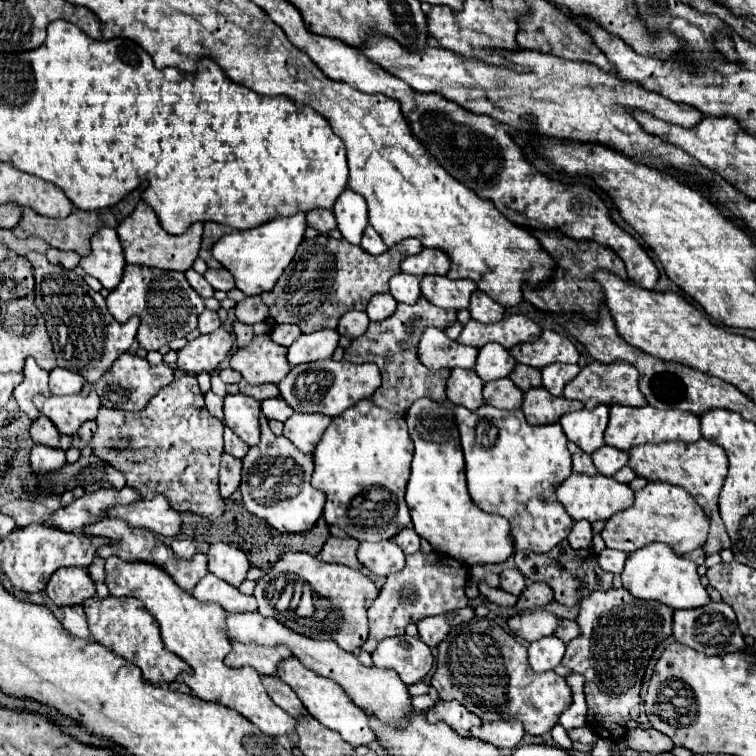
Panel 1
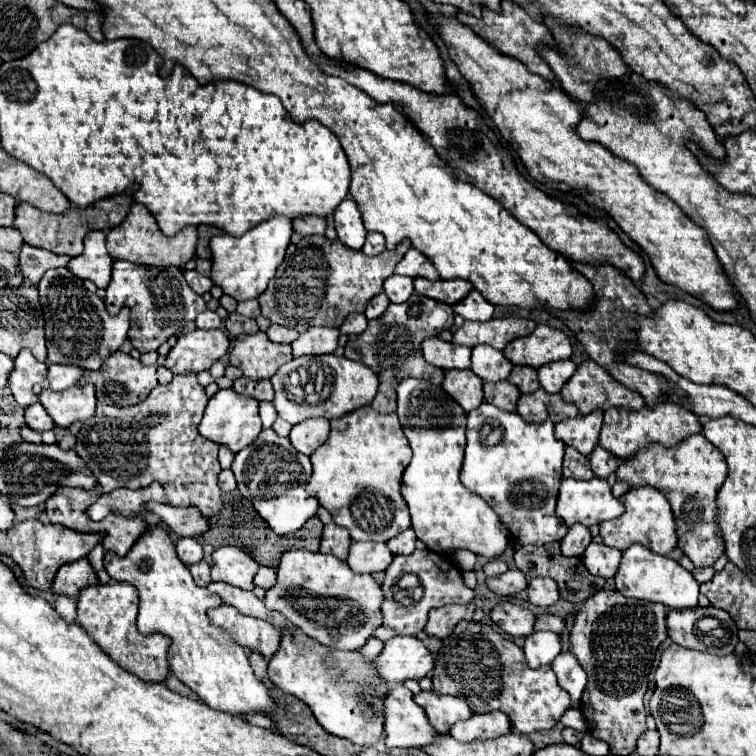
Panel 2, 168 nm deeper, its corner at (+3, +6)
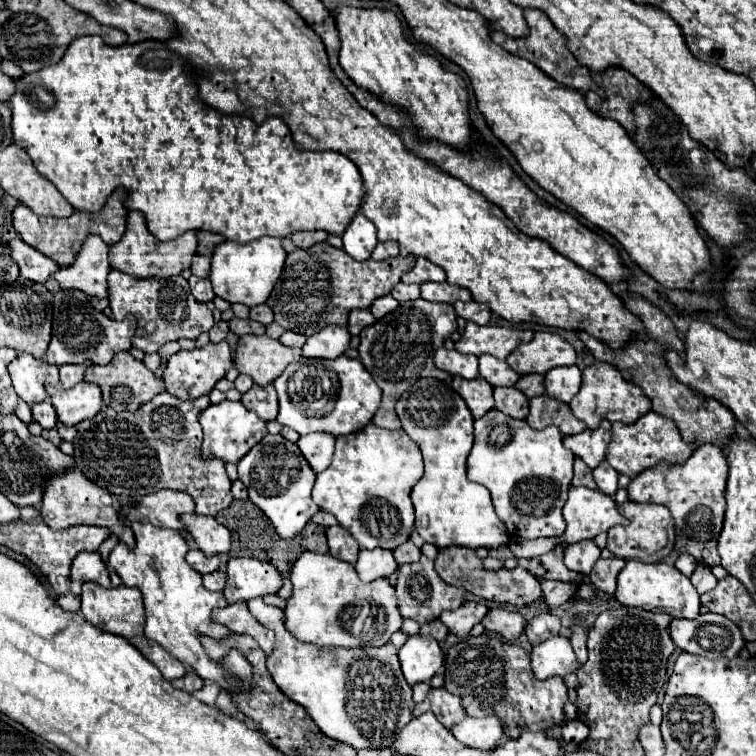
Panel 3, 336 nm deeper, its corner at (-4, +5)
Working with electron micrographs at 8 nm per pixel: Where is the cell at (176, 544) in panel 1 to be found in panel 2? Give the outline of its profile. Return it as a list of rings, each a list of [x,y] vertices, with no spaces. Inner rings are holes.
[[[179,539],[177,541],[177,555],[185,565],[199,563],[203,559],[203,549],[197,539]]]

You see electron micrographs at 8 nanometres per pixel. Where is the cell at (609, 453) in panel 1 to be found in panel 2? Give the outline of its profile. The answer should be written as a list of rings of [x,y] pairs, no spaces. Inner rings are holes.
[[[595,447],[595,451],[589,455],[589,465],[595,477],[599,479],[607,479],[619,465],[619,459],[615,459],[609,451],[605,451],[603,447]]]

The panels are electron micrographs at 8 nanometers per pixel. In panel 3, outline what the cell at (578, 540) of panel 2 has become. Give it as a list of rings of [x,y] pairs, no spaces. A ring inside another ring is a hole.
[[[584,540],[578,544],[570,544],[564,550],[564,564],[580,574],[590,574],[594,562],[600,558],[600,548],[594,540]]]

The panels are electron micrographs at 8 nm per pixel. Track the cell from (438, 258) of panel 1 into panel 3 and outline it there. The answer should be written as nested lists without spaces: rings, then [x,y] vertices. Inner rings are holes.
[[[416,258],[416,264],[410,272],[402,276],[404,282],[414,282],[414,284],[424,284],[424,282],[446,282],[444,270],[440,266],[432,264],[428,258]]]

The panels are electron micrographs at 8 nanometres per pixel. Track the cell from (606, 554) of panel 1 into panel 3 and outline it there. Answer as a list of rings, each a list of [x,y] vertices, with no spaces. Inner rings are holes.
[[[610,556],[610,558],[598,558],[594,568],[592,568],[592,584],[600,590],[604,590],[606,594],[614,594],[616,592],[616,578],[618,572],[624,568],[624,560]]]

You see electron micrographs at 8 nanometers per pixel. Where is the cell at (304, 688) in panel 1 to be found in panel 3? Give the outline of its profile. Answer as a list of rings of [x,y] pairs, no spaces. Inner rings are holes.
[[[262,598],[246,600],[246,606],[248,606],[250,614],[260,624],[264,624],[266,628],[276,632],[276,646],[266,662],[276,686],[290,700],[302,704],[326,736],[330,736],[338,742],[350,744],[356,750],[360,750],[360,748],[388,748],[394,744],[396,732],[410,720],[410,714],[412,714],[412,686],[402,676],[400,662],[398,662],[398,650],[392,644],[386,644],[382,648],[362,646],[356,650],[304,644],[302,640],[298,640],[284,628],[284,612],[280,608],[268,606]]]

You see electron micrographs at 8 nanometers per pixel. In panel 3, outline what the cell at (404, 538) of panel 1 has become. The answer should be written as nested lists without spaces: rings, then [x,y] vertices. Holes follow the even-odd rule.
[[[406,540],[404,544],[400,544],[400,546],[394,550],[394,558],[396,558],[398,564],[418,562],[418,558],[420,558],[420,548],[418,548],[412,540]]]

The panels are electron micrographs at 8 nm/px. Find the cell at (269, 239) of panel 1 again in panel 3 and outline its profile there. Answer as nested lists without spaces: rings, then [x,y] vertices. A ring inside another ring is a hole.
[[[262,236],[248,244],[238,244],[238,242],[226,240],[216,246],[214,256],[212,256],[210,282],[212,282],[214,294],[232,304],[234,302],[246,304],[248,308],[264,304],[268,300],[276,280],[282,274],[284,260],[286,260],[286,250],[282,246],[282,238]]]

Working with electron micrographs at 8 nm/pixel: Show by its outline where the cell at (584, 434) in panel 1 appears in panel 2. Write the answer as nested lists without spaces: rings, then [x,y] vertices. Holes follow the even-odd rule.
[[[597,409],[585,417],[565,419],[555,425],[555,437],[569,447],[575,447],[581,455],[589,455],[597,447],[599,429],[603,425],[603,411]]]

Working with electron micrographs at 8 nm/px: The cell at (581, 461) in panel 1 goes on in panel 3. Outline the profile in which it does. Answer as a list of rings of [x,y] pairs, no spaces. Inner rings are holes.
[[[574,460],[574,478],[572,478],[572,486],[588,486],[588,488],[596,488],[592,470],[580,460]]]

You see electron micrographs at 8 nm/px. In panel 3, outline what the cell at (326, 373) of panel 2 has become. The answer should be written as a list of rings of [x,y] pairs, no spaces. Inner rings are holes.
[[[338,356],[334,360],[308,360],[290,364],[282,376],[274,380],[274,388],[280,400],[278,422],[296,430],[300,436],[310,432],[330,432],[334,436],[344,436],[362,430],[380,406],[382,390],[374,378],[364,370],[362,362],[348,356]]]

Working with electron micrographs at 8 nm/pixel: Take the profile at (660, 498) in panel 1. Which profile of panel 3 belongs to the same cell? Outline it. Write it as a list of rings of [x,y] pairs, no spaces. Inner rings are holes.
[[[626,502],[618,506],[620,514],[630,522],[626,526],[614,526],[608,530],[608,550],[618,558],[644,558],[644,562],[660,562],[674,550],[674,520],[662,504],[638,504]]]

